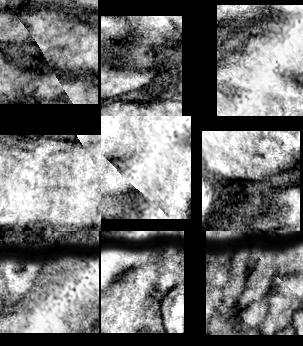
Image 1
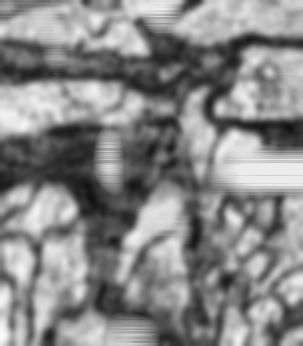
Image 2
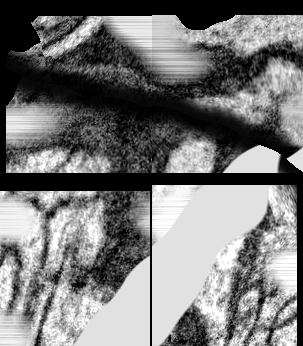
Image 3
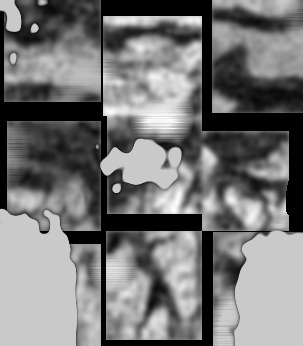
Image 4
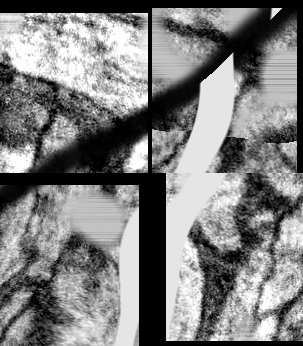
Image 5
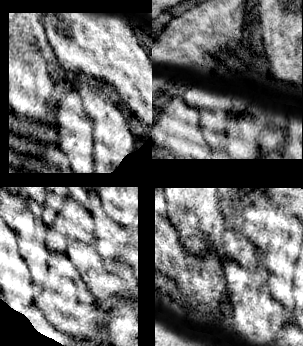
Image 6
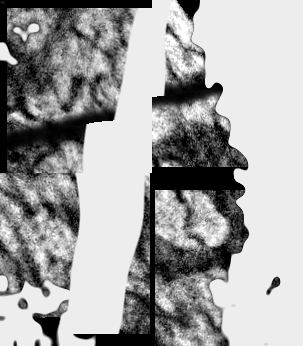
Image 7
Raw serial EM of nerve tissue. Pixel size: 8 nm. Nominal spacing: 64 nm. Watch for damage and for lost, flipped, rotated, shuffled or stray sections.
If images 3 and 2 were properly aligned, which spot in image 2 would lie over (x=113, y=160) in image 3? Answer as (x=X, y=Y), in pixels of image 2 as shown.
(x=86, y=175)

